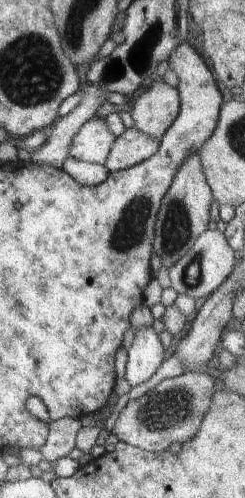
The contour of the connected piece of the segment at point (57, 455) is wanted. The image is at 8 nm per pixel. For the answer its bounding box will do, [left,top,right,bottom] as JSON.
[40,417,82,461]

